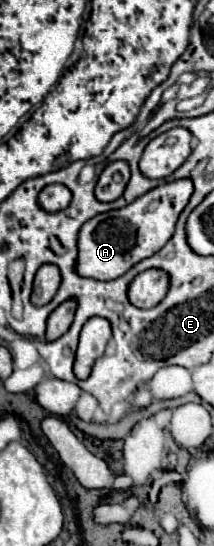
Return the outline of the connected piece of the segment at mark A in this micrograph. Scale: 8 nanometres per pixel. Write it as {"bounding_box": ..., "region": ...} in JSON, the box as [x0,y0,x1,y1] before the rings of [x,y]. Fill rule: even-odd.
{"bounding_box":[77,178,195,280],"region":[[[189,178],[173,180],[149,190],[147,194],[143,194],[141,198],[137,198],[121,210],[111,210],[93,216],[89,222],[83,224],[79,232],[77,272],[85,278],[115,280],[143,258],[149,258],[155,252],[159,252],[171,240],[179,214],[189,204],[193,190],[195,188]]]}

